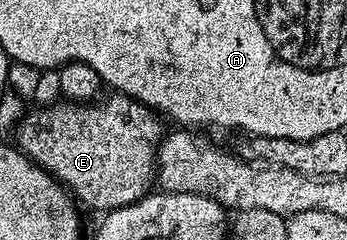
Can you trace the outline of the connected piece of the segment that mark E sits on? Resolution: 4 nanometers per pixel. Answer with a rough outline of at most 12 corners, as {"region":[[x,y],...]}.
{"region":[[59,100],[16,139],[83,207],[151,193],[163,119]]}

